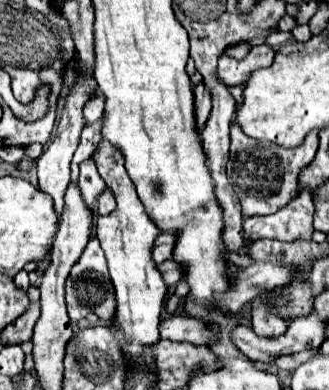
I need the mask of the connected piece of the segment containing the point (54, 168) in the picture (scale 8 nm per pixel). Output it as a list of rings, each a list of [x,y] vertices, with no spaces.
[[[78,73],[78,81],[76,81],[70,97],[66,99],[66,107],[62,111],[62,117],[60,117],[60,123],[58,123],[58,129],[56,129],[56,137],[36,161],[36,165],[38,165],[38,189],[42,193],[48,193],[54,199],[56,215],[62,215],[62,211],[64,211],[64,193],[66,193],[68,183],[70,183],[70,161],[72,161],[72,155],[74,155],[74,151],[78,147],[80,131],[84,127],[82,107],[84,107],[84,103],[90,99],[90,95],[94,91],[96,91],[96,81],[92,77],[82,77]]]

